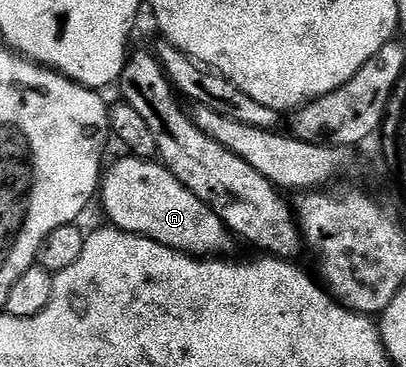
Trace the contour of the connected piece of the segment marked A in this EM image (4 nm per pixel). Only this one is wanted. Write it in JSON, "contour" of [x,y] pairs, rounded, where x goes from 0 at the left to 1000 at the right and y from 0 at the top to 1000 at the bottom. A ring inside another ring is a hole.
{"contour":[[[313,422],[310,436],[291,436],[281,450],[259,460],[256,477],[246,493],[246,548],[251,567],[261,575],[261,589],[278,619],[298,632],[323,643],[360,643],[367,654],[394,659],[436,687],[453,687],[463,698],[485,698],[490,703],[537,703],[564,681],[574,665],[581,665],[579,646],[559,621],[552,602],[534,589],[527,575],[473,518],[453,507],[419,466],[409,460],[406,447],[382,441],[379,436],[345,436],[335,425]]]}

